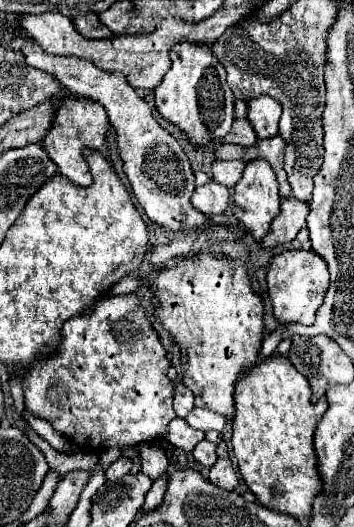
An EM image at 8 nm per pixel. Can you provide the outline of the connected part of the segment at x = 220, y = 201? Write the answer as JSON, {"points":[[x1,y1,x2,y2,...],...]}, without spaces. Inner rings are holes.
{"points":[[208,181,206,185,196,187,192,193,192,205,204,215,224,213,228,203,230,203,228,187,216,183,216,181]]}

